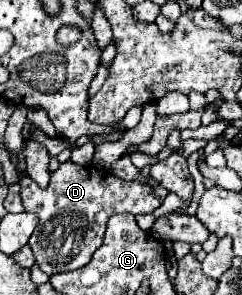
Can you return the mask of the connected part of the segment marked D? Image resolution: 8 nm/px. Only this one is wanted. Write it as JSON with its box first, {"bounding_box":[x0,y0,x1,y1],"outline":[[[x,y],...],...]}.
{"bounding_box":[19,161,163,275],"outline":[[[71,161],[59,165],[59,169],[51,173],[51,183],[45,189],[41,189],[29,177],[21,177],[19,185],[25,211],[37,213],[41,219],[29,239],[29,245],[37,259],[37,265],[47,275],[85,267],[103,243],[105,225],[111,215],[153,213],[163,203],[147,185],[123,181],[111,173],[99,171],[93,165],[75,165]]]}

